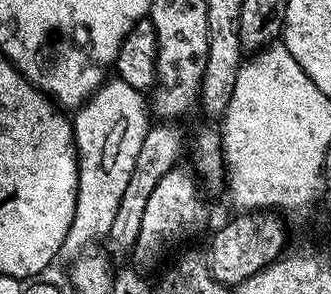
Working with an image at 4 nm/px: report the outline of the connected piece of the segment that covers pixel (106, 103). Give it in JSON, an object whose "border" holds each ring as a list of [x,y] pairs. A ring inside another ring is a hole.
{"border":[[[117,76],[104,81],[103,85],[78,107],[76,114],[79,115],[74,115],[73,125],[76,149],[79,152],[79,179],[73,224],[61,251],[62,257],[67,257],[67,260],[78,258],[88,248],[94,247],[91,246],[94,242],[102,243],[106,239],[113,224],[113,216],[117,216],[117,204],[121,204],[121,196],[129,184],[129,176],[133,173],[133,160],[137,160],[137,152],[141,152],[141,140],[145,140],[149,129],[149,106],[144,95],[137,88],[129,88],[129,84],[125,84]]]}

